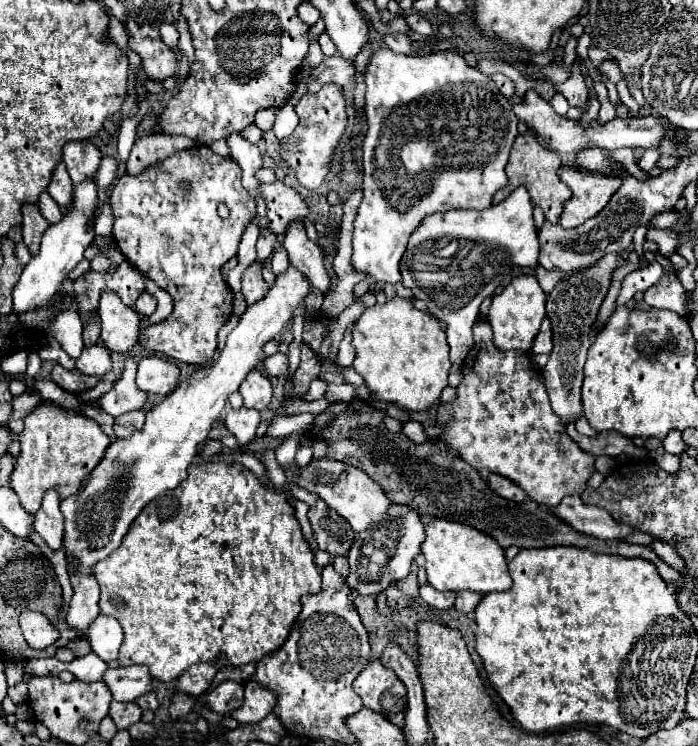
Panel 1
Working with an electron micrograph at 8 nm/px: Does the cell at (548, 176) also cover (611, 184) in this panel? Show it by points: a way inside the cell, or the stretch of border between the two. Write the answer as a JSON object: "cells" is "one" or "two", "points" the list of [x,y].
{"cells":"two","points":[[559,224],[560,215],[562,214],[564,203],[567,203],[572,198],[572,192],[570,191],[570,188],[558,177],[558,171],[563,166]]}

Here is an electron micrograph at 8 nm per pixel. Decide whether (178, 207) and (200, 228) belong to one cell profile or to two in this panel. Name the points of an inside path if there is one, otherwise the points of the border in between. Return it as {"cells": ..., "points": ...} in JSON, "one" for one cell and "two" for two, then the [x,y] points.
{"cells":"one","points":[[197,228]]}

